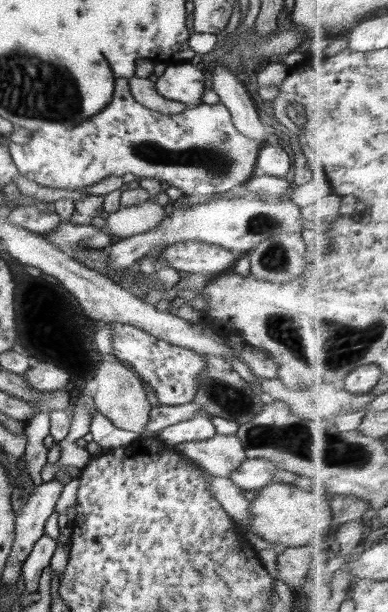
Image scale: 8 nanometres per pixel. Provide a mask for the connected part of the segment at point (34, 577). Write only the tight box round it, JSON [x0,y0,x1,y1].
[21,535,57,595]

